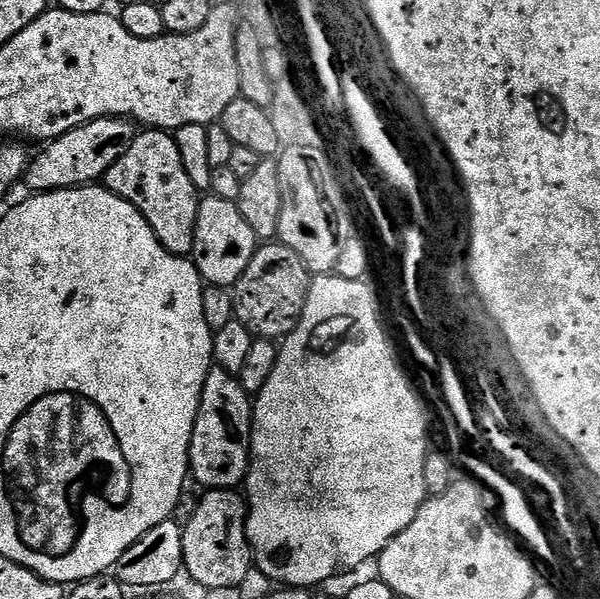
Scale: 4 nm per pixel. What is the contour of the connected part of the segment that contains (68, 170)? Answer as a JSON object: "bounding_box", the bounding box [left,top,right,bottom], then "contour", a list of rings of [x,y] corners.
{"bounding_box":[23,119,134,193],"contour":[[[96,119],[79,125],[63,133],[58,139],[48,140],[44,144],[45,151],[30,158],[29,170],[26,171],[23,180],[24,186],[29,186],[30,192],[44,193],[96,184],[104,180],[107,169],[111,169],[111,165],[115,165],[115,161],[123,157],[134,138],[134,124],[127,119]]]}

